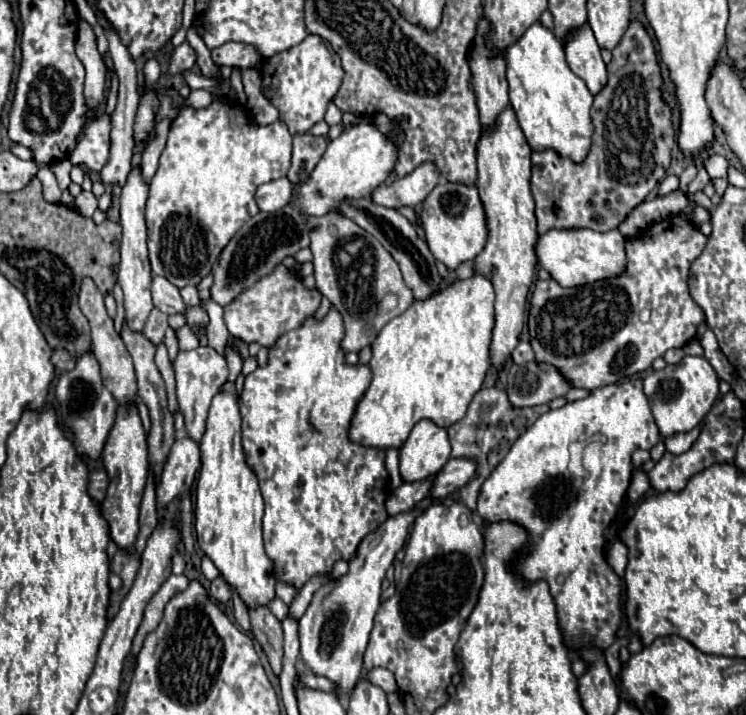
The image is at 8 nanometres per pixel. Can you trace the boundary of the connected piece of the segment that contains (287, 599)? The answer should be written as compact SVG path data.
M280 581L278 585L276 585L276 595L290 607L292 605L292 601L294 601L294 597L298 595L298 589L294 587L294 585L288 585L288 583L284 583L284 581Z

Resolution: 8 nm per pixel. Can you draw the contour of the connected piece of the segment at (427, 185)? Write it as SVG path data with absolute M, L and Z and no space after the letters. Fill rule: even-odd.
M424 161L406 177L396 179L390 187L380 185L372 193L372 199L378 205L392 207L392 209L400 209L404 205L414 207L422 203L426 195L436 187L438 177L440 177L440 171L436 169L436 165L432 161Z

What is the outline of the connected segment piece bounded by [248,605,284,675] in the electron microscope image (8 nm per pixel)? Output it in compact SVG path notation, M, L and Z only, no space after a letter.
M256 605L254 609L248 609L250 613L250 625L256 641L262 645L264 653L268 655L268 661L272 665L272 671L280 675L282 671L282 625L280 621L270 613L266 605Z

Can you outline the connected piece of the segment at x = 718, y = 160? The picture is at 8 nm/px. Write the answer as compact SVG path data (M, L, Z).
M710 153L710 155L704 159L704 167L706 167L706 171L708 171L710 177L726 177L728 161L726 161L722 155Z

